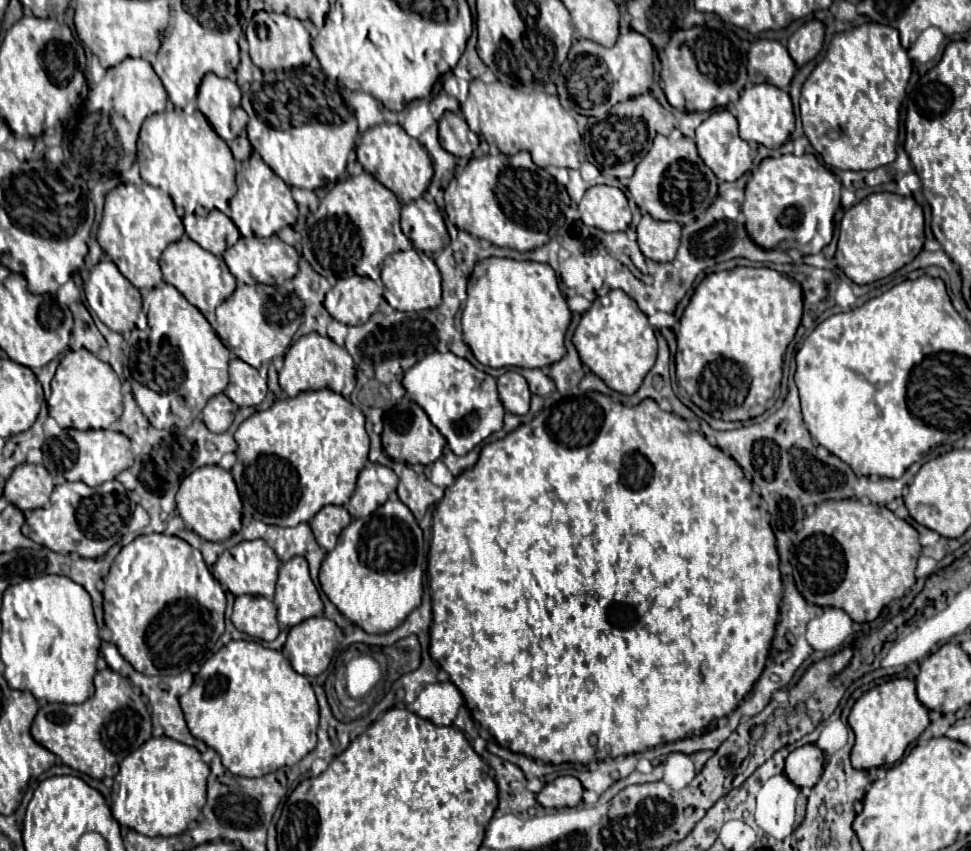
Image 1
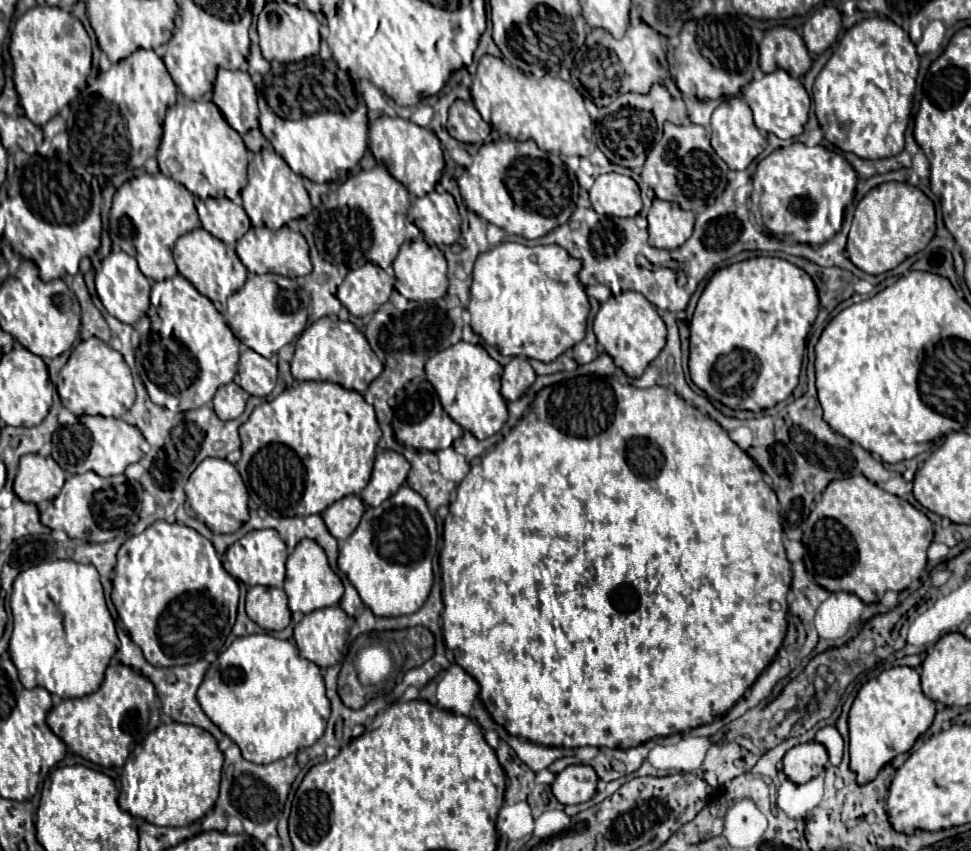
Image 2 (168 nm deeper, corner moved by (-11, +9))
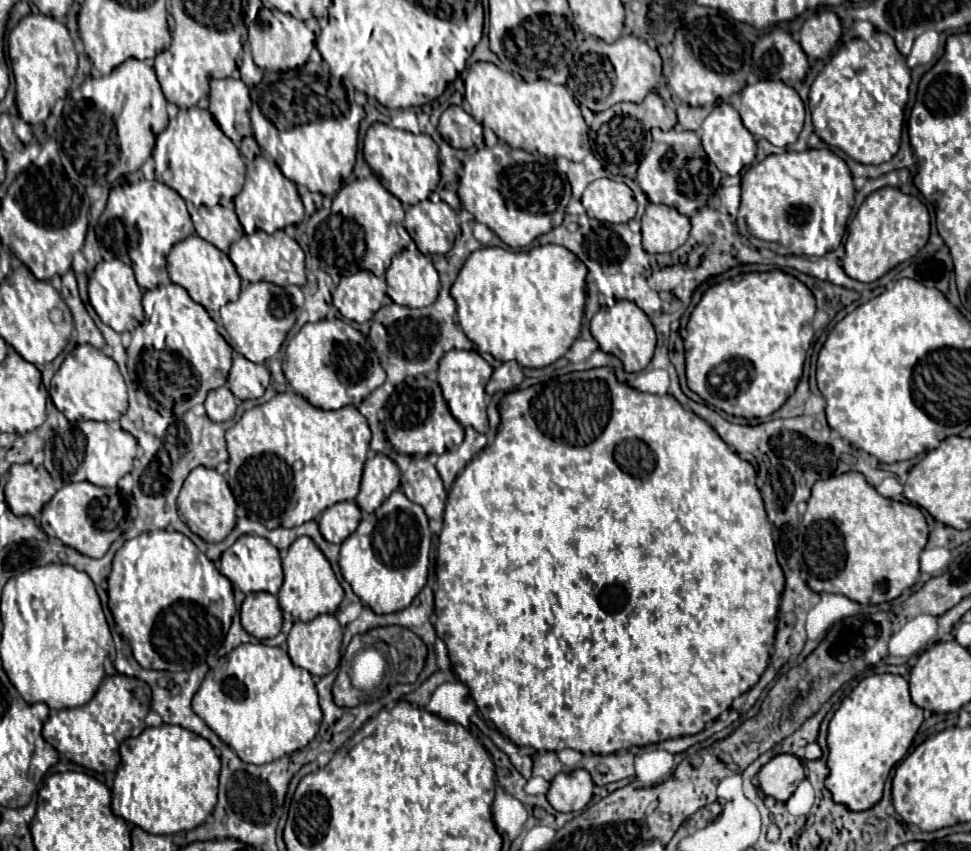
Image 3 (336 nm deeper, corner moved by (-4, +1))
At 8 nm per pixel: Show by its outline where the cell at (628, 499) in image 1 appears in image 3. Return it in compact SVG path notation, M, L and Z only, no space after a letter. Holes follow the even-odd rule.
M599 367L599 369L589 369L589 371L577 371L577 373L567 373L561 375L559 379L551 379L541 385L533 385L529 389L517 389L511 391L503 397L499 405L501 413L501 427L491 445L487 445L455 479L453 487L449 489L447 505L445 505L445 525L439 535L437 547L437 587L435 587L435 631L437 637L445 641L451 669L463 681L469 685L471 697L477 703L477 709L485 721L491 721L505 737L509 737L517 747L527 747L533 751L563 751L563 749L573 749L579 753L617 753L617 751L627 751L631 747L645 747L651 743L659 743L665 739L673 737L683 737L683 735L693 735L705 729L707 723L717 719L723 711L731 707L731 703L745 691L749 691L763 671L769 665L769 653L773 649L775 641L775 631L777 631L777 609L779 609L779 595L783 591L785 579L783 571L778 563L775 541L773 539L773 525L767 519L765 505L761 499L761 493L755 485L755 469L751 463L741 459L735 451L731 451L725 441L715 433L715 429L705 423L701 417L697 417L693 411L687 411L679 405L679 401L671 395L651 395L651 393L641 393L629 385L623 385L615 379L615 373L609 367Z

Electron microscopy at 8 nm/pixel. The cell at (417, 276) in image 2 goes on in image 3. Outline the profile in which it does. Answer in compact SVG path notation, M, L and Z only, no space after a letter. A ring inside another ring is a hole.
M409 247L393 257L387 269L387 295L394 303L413 309L427 307L437 299L439 289L439 273L429 255Z

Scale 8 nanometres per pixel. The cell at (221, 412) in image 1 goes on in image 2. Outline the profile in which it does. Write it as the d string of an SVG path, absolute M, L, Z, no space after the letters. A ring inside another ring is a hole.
M234 381L226 383L214 395L214 401L212 401L214 403L214 411L224 421L226 419L236 419L238 415L242 415L248 397L250 395L244 389L240 389L240 385L236 385Z

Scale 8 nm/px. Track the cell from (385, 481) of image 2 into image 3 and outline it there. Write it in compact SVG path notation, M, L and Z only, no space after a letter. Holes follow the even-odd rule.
M373 455L365 463L357 505L365 513L373 513L399 487L399 469L387 455Z

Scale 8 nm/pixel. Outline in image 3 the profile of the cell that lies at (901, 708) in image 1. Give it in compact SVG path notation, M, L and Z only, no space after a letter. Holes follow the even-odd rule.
M901 675L865 677L841 703L829 723L829 777L827 789L837 803L845 803L853 811L873 807L893 769L909 751L915 733L923 723L923 709L913 705L909 683Z

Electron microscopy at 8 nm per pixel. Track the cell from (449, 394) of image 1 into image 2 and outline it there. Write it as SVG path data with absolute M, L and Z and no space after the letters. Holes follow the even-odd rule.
M460 341L426 361L428 381L434 385L446 413L478 439L492 437L508 419L506 401L500 399L502 365L494 361L482 345Z

